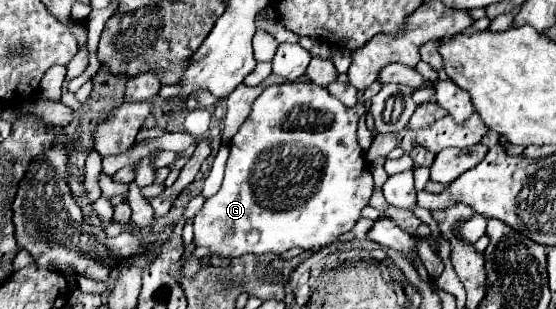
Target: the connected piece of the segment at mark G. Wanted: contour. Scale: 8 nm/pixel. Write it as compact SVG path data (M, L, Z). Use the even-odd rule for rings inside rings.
M286 82L286 84L272 84L268 86L252 104L252 112L246 118L246 122L242 124L242 128L238 130L238 134L232 138L230 142L230 158L226 164L226 174L224 174L224 182L222 188L218 190L216 196L208 198L202 206L202 210L196 214L194 218L194 242L196 246L206 246L210 248L210 252L220 254L222 258L236 258L242 254L282 254L290 248L304 248L304 250L314 250L320 246L328 246L330 242L334 242L340 234L350 232L352 226L360 220L360 210L364 206L368 206L368 200L372 196L372 172L370 166L366 164L366 160L362 158L362 148L356 140L356 130L358 130L358 120L364 114L364 106L356 104L354 108L346 108L342 106L342 102L338 102L334 96L328 94L326 88L316 86L314 82Z

